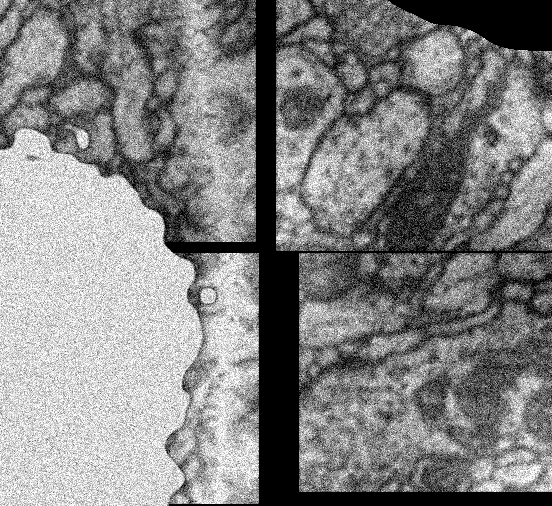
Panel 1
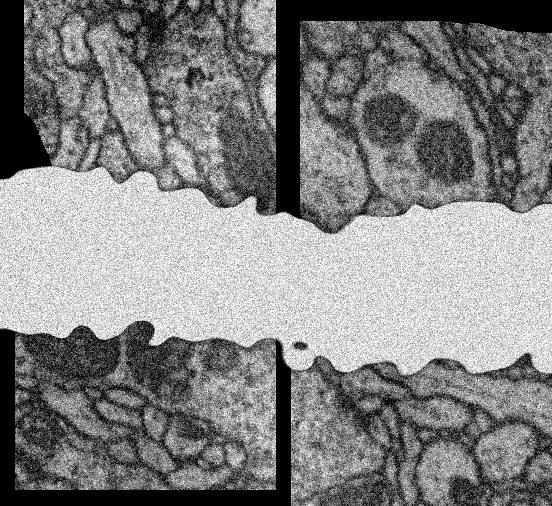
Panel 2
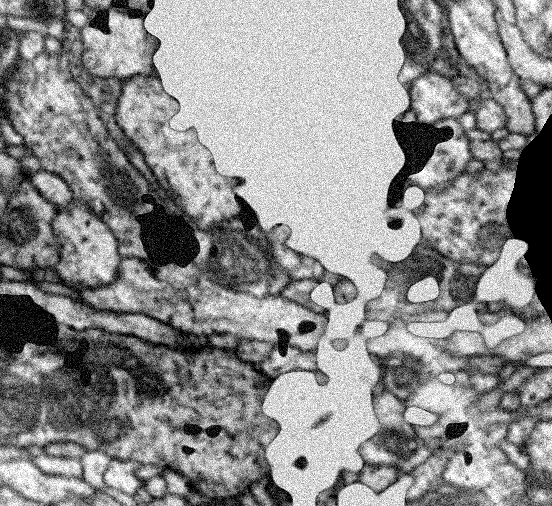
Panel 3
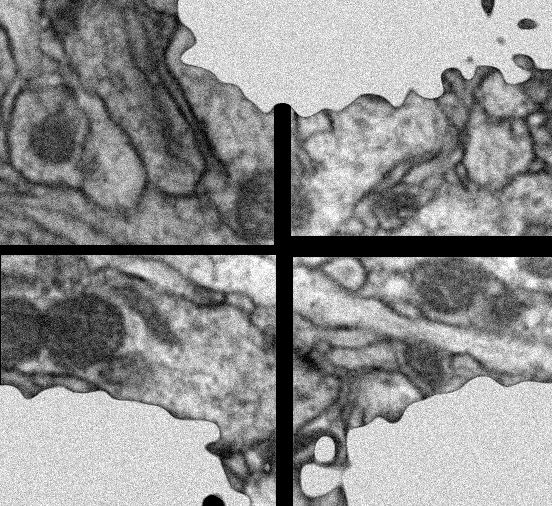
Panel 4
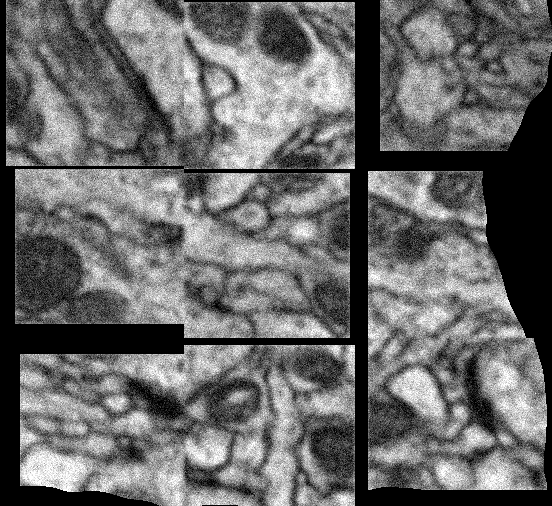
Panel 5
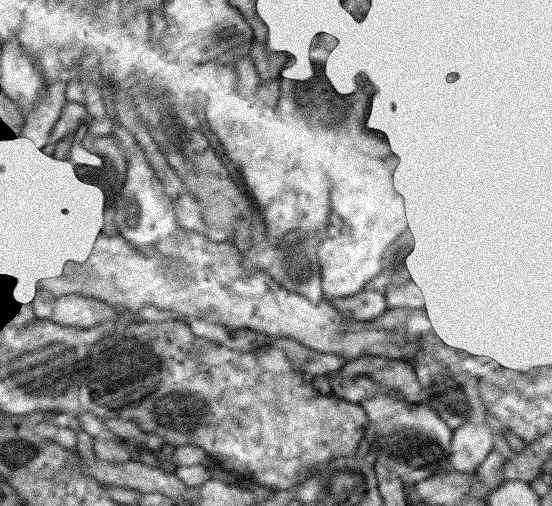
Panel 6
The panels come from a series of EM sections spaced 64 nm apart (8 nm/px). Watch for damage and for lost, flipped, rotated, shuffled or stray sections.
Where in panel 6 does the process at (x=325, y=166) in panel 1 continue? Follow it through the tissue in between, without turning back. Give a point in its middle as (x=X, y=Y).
(x=274, y=147)

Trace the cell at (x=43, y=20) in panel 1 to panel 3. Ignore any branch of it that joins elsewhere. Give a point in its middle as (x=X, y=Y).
(x=481, y=47)

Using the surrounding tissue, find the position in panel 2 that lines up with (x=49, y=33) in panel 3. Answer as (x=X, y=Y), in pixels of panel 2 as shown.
(x=208, y=0)

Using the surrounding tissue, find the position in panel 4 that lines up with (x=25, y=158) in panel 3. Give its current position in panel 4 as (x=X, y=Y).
(x=70, y=78)

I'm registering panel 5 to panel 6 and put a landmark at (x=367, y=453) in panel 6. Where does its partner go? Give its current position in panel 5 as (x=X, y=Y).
(x=258, y=366)

